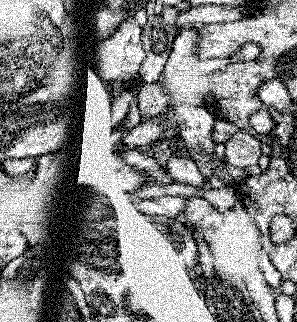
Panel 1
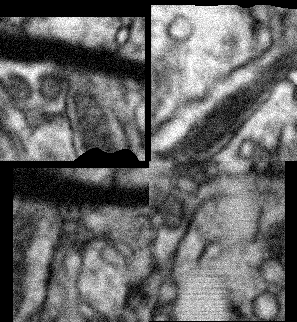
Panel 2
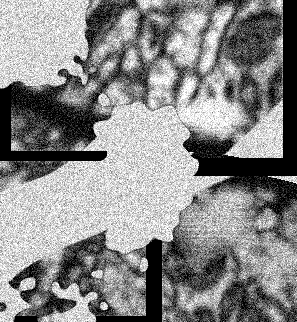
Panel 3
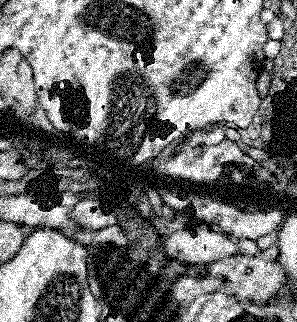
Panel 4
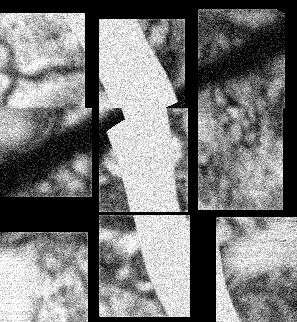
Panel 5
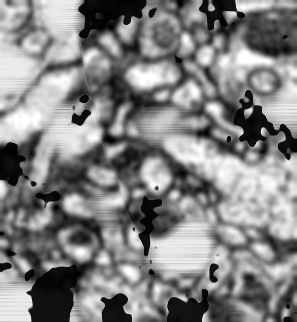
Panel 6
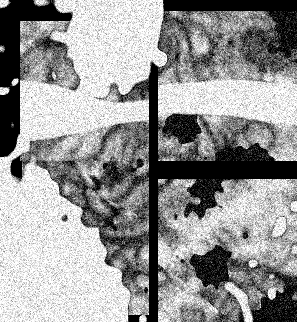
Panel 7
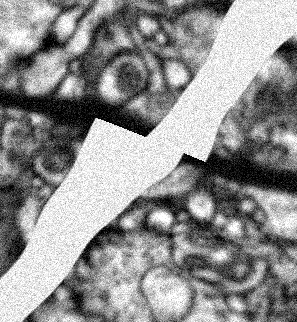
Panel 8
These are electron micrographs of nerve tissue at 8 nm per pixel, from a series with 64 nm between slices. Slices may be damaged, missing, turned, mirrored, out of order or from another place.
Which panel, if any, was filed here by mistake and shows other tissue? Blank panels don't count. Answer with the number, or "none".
4

